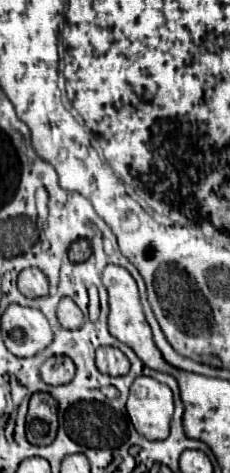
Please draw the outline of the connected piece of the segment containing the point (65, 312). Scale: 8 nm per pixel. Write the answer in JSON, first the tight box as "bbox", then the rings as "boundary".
{"bbox":[57,298,85,330],"boundary":[[[61,298],[59,306],[57,306],[57,318],[59,318],[61,326],[67,330],[75,330],[75,328],[83,326],[83,322],[85,322],[83,312],[71,298]]]}

